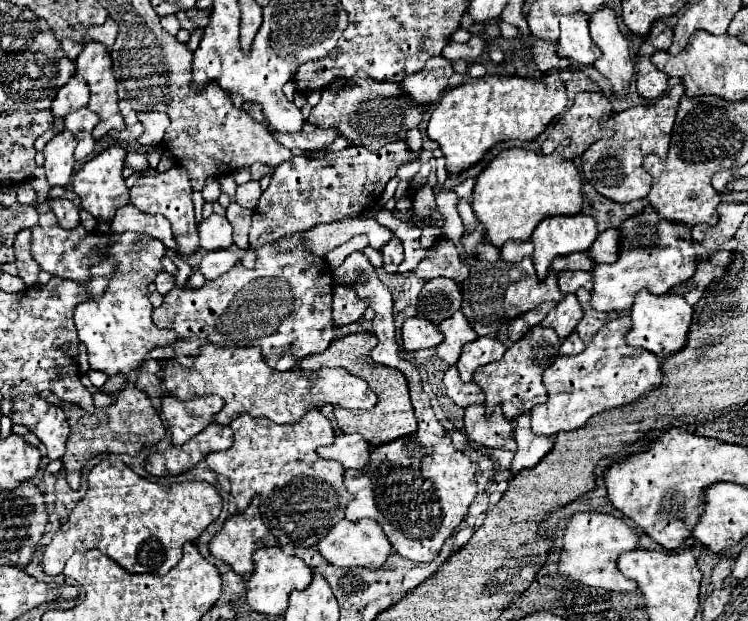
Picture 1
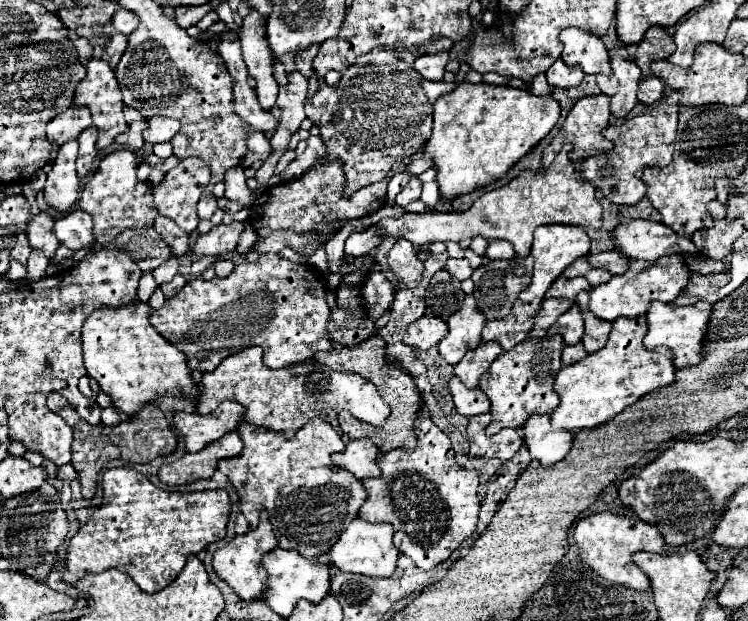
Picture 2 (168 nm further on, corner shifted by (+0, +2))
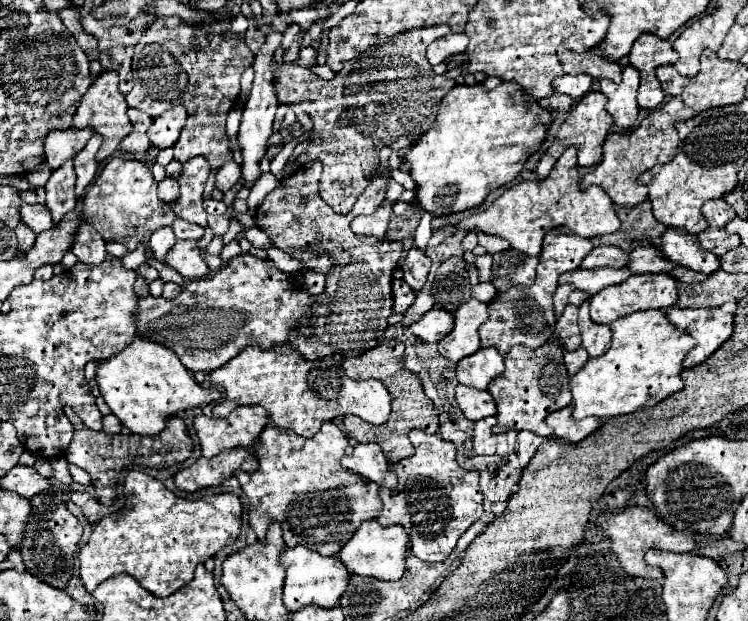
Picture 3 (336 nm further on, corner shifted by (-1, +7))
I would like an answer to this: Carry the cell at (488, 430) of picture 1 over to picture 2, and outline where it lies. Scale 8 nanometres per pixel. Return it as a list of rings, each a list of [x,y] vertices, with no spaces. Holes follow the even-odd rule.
[[[491,413],[485,415],[477,415],[469,419],[469,457],[497,457],[501,461],[511,459],[519,447],[521,447],[521,439],[517,435],[515,429],[501,429],[497,435],[487,437],[485,429],[491,423]]]

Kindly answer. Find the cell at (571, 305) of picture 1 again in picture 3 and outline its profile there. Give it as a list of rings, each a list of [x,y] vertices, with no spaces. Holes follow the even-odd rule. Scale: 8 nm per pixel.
[[[566,306],[564,314],[558,318],[552,338],[560,340],[564,344],[564,350],[576,350],[580,348],[580,328],[578,328],[578,308]]]

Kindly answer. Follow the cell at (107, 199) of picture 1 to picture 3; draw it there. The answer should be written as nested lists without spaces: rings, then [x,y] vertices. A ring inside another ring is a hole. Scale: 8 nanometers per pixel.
[[[114,156],[106,162],[104,170],[82,198],[82,214],[104,240],[118,240],[128,250],[134,250],[138,242],[148,242],[158,228],[170,226],[176,218],[170,206],[158,198],[150,168],[140,160],[124,156]]]

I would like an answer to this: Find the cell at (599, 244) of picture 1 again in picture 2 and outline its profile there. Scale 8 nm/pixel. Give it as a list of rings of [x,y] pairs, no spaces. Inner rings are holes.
[[[629,221],[629,225],[619,225],[615,229],[615,243],[617,243],[617,251],[631,259],[655,261],[663,255],[677,255],[677,253],[679,255],[699,255],[699,251],[695,249],[689,237],[681,237],[667,225],[651,223],[651,221]]]

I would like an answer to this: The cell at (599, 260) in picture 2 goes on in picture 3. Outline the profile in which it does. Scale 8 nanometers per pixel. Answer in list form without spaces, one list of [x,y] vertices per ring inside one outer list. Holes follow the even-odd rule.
[[[642,246],[634,248],[628,260],[628,268],[632,274],[642,274],[642,272],[670,272],[674,264],[670,260],[664,260],[660,250],[654,246]]]

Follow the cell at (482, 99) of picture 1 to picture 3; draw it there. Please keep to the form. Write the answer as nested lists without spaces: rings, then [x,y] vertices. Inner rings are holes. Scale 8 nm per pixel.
[[[502,82],[494,90],[486,90],[484,84],[456,84],[440,102],[436,116],[436,130],[428,130],[406,154],[412,180],[416,182],[422,208],[434,216],[462,212],[482,204],[486,194],[510,180],[514,180],[530,154],[538,152],[546,132],[552,124],[552,112],[542,108],[530,94],[514,82]]]

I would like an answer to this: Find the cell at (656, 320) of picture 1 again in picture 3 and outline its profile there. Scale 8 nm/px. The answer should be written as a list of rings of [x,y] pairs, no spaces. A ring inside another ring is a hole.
[[[668,308],[664,310],[666,318],[680,330],[684,330],[686,334],[690,334],[696,340],[696,346],[686,354],[684,358],[684,368],[692,368],[700,362],[704,362],[714,350],[720,348],[722,342],[726,342],[732,336],[732,314],[722,312],[722,308]]]

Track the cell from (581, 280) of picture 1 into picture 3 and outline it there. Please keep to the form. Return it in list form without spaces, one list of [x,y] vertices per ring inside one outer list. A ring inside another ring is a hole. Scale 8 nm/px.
[[[596,246],[592,252],[582,260],[580,268],[594,270],[594,268],[624,268],[628,260],[628,252],[616,246]]]

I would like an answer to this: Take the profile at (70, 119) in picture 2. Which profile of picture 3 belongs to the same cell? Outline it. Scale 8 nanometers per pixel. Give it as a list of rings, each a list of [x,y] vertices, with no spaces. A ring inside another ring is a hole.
[[[66,128],[66,130],[50,132],[50,136],[46,136],[46,142],[44,142],[48,168],[56,170],[66,160],[74,158],[84,148],[84,144],[90,140],[92,134],[94,134],[92,128],[82,128],[82,130]]]

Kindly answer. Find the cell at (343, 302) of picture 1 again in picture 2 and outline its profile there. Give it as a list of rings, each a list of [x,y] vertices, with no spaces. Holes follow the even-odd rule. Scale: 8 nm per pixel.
[[[371,273],[369,277],[369,283],[365,281],[365,289],[363,291],[363,297],[365,297],[365,305],[369,307],[369,313],[373,319],[379,319],[393,303],[395,299],[395,285],[383,275],[383,273]]]

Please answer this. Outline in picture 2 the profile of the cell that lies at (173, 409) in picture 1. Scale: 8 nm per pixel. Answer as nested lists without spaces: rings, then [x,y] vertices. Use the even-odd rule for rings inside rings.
[[[233,401],[221,403],[209,417],[199,413],[175,413],[175,427],[183,433],[189,453],[201,451],[205,445],[221,439],[225,433],[237,431],[243,421],[245,407]]]

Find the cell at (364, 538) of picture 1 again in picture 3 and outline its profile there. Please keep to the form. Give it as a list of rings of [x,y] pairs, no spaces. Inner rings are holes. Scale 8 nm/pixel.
[[[366,520],[354,532],[346,546],[338,552],[340,562],[352,572],[360,576],[372,576],[378,580],[400,580],[404,574],[404,558],[406,558],[408,534],[402,526],[380,526],[376,520]]]

